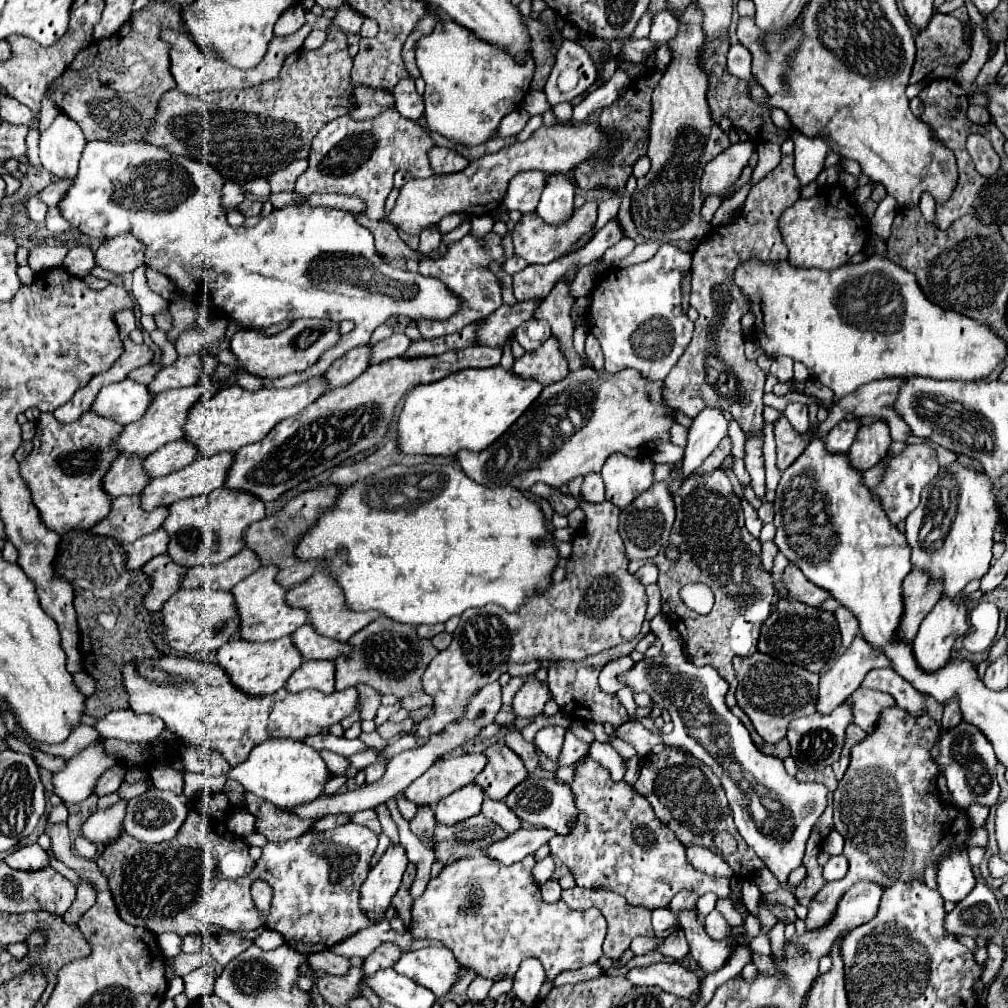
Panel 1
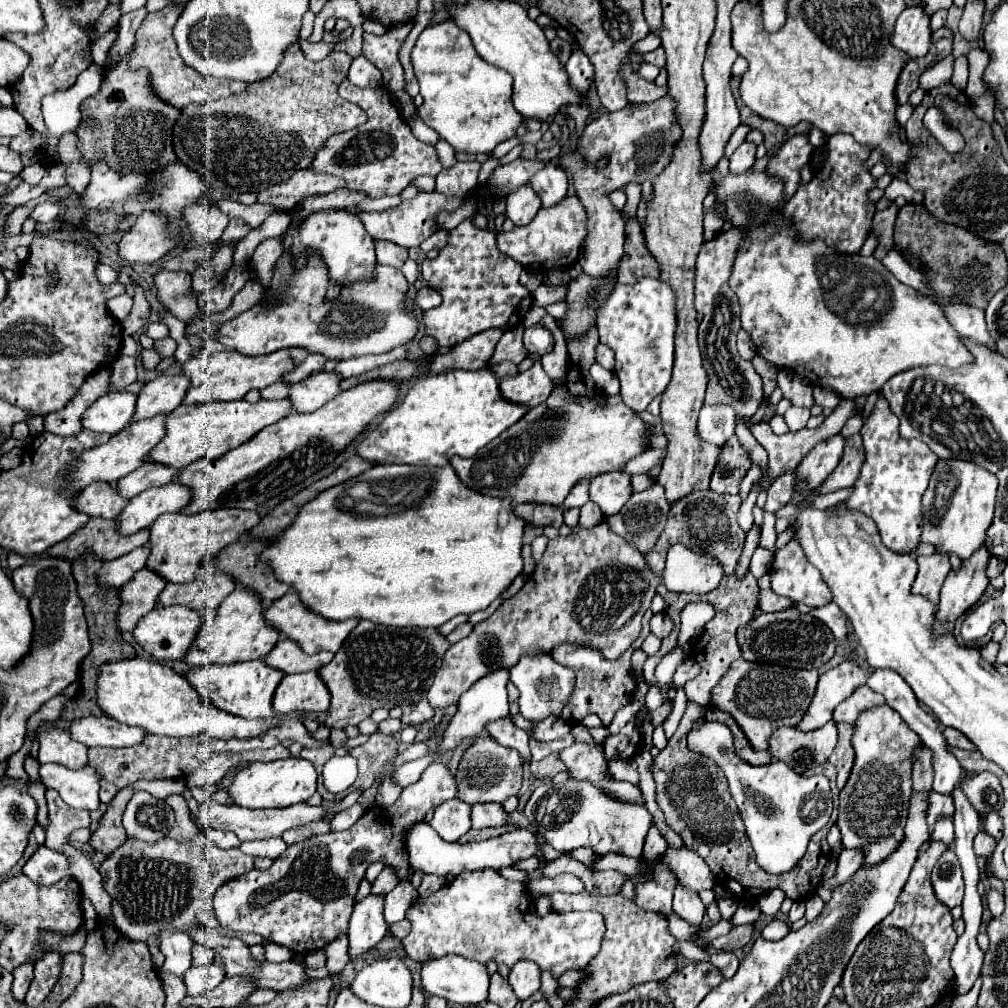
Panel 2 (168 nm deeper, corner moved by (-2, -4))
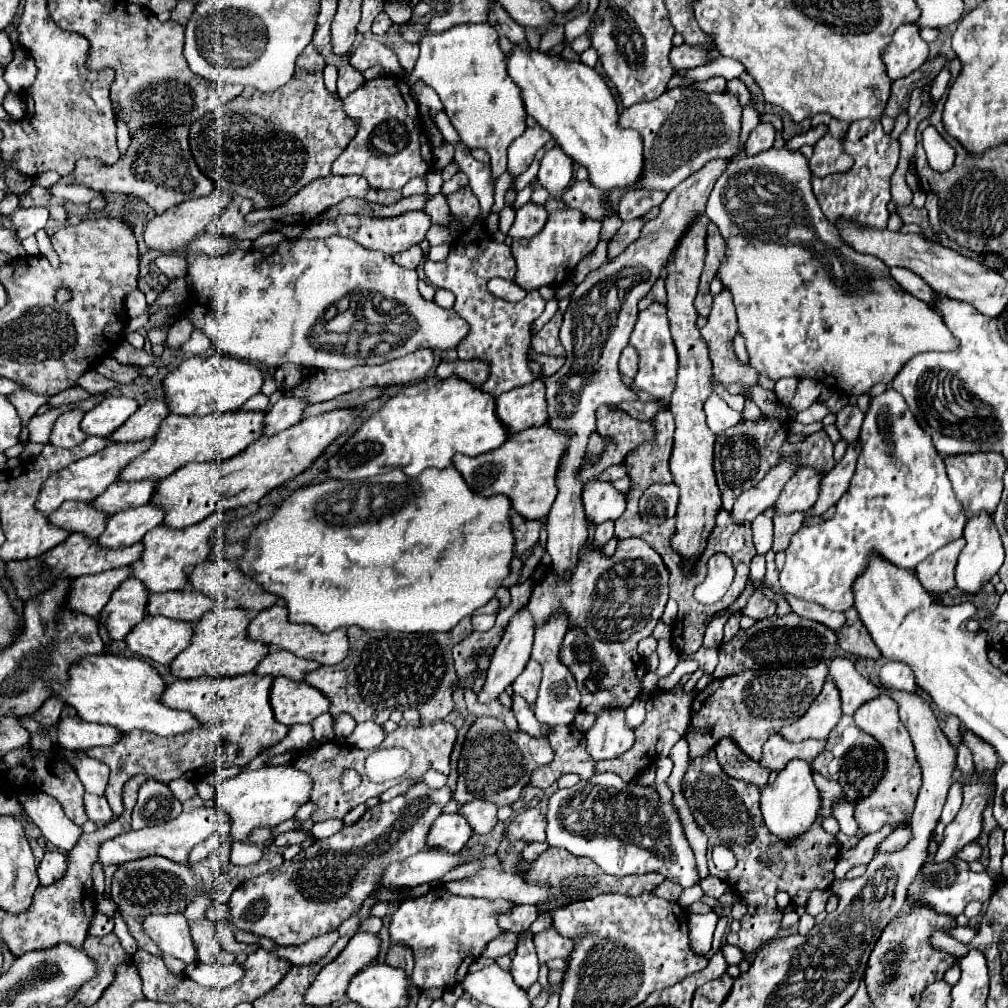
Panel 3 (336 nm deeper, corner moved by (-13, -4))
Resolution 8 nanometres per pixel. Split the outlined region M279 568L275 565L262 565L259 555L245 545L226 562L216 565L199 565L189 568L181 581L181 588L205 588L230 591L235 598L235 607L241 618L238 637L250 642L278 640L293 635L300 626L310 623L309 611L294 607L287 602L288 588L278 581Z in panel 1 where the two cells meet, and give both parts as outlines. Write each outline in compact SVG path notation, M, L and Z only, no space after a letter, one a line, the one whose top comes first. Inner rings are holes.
M245 545L243 550L234 554L226 562L216 565L199 565L189 568L181 581L181 588L205 588L230 591L241 580L261 567L259 555Z
M261 565L257 571L241 580L230 590L241 618L241 630L238 637L250 642L278 640L283 636L293 635L300 626L310 623L308 610L288 604L286 598L288 588L284 588L278 581L278 574L277 566Z

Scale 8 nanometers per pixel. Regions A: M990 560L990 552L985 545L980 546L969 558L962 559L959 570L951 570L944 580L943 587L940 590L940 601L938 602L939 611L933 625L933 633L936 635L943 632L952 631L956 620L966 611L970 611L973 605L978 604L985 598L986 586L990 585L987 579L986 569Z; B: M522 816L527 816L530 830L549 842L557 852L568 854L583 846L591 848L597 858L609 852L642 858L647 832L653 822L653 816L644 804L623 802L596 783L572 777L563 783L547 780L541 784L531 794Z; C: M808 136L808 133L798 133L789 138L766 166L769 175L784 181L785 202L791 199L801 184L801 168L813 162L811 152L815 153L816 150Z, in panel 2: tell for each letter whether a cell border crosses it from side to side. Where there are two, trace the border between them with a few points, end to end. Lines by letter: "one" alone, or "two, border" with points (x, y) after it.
A: one
B: one
C: one

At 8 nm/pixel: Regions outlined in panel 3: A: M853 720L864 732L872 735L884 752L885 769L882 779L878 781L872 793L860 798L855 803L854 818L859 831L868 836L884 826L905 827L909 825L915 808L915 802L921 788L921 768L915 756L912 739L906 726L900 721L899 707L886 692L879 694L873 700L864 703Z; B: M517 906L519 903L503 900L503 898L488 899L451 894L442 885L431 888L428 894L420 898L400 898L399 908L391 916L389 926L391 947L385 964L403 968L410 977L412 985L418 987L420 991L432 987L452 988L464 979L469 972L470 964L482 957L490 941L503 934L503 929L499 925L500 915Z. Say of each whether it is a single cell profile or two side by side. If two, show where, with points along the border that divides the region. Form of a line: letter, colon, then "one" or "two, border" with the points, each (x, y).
A: one
B: two, border (391, 945), (403, 943), (411, 950), (413, 966), (410, 977)

